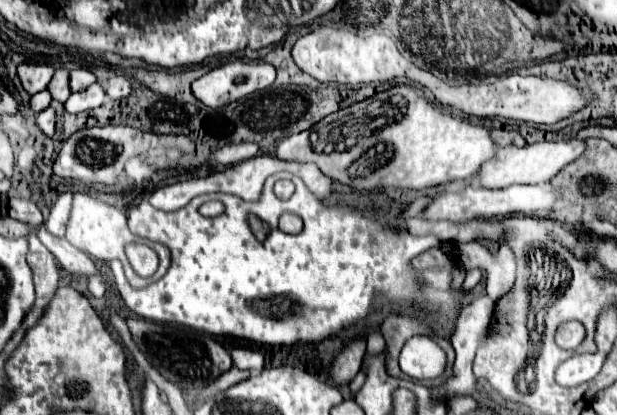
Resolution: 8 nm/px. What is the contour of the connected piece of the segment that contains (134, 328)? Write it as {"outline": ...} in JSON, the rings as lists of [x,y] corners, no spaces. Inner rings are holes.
{"outline":[[[126,319],[128,329],[132,333],[132,341],[140,349],[140,353],[146,355],[150,365],[158,369],[162,377],[166,377],[170,383],[178,385],[182,391],[186,389],[204,389],[208,383],[216,381],[222,373],[226,373],[232,367],[232,359],[228,351],[214,339],[204,337],[204,333],[194,333],[190,327],[182,325],[164,325],[154,323],[146,319]]]}

